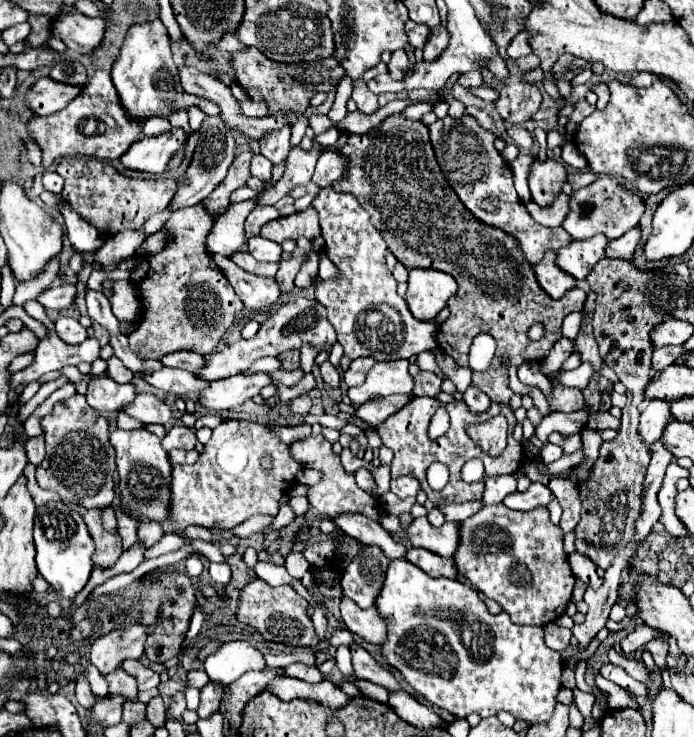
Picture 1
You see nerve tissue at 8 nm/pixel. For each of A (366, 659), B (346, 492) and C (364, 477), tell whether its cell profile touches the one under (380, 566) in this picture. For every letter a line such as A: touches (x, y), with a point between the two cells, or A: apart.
A: apart
B: apart
C: apart

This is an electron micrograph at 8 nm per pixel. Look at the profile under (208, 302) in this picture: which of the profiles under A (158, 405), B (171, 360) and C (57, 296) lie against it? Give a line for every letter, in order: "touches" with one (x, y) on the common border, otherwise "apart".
A: apart
B: touches (173, 351)
C: apart

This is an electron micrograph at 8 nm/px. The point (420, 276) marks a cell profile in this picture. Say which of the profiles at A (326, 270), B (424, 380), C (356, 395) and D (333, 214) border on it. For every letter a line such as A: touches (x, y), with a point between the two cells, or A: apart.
A: apart
B: apart
C: apart
D: touches (413, 315)

